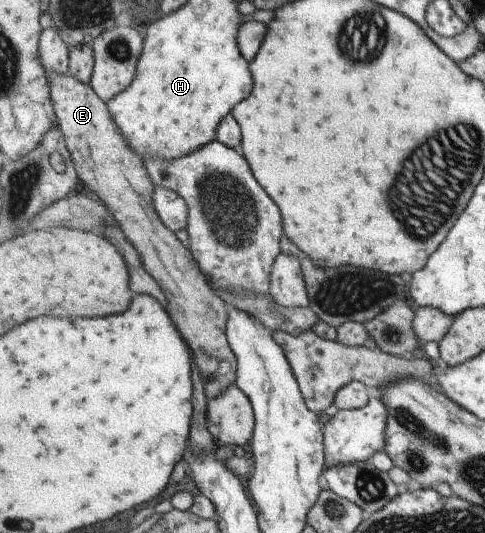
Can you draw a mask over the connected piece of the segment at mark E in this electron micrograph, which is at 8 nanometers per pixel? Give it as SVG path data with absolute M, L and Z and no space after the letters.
M48 74L50 94L57 111L59 129L65 135L65 141L77 167L79 177L87 184L88 189L96 193L100 200L112 211L114 218L121 225L125 237L135 246L142 257L145 269L160 285L166 295L167 311L172 317L177 329L181 331L185 341L195 355L195 361L206 383L207 398L216 398L236 385L237 357L231 349L227 337L226 325L229 319L228 307L214 291L210 281L193 259L191 249L186 249L180 239L176 239L174 231L168 229L158 216L153 203L155 184L146 170L144 159L130 146L122 134L117 122L112 118L108 105L96 94L92 85L82 82L70 74Z

